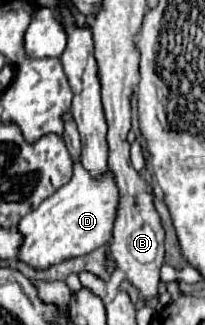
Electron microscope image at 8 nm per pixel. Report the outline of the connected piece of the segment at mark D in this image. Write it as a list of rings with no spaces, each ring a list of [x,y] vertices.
[[[76,162],[72,180],[64,184],[56,194],[46,198],[36,210],[26,214],[16,226],[24,238],[18,250],[18,260],[34,270],[46,270],[70,258],[90,254],[112,238],[116,206],[118,190],[112,174],[108,172],[104,180],[94,180],[82,168],[82,164]]]

